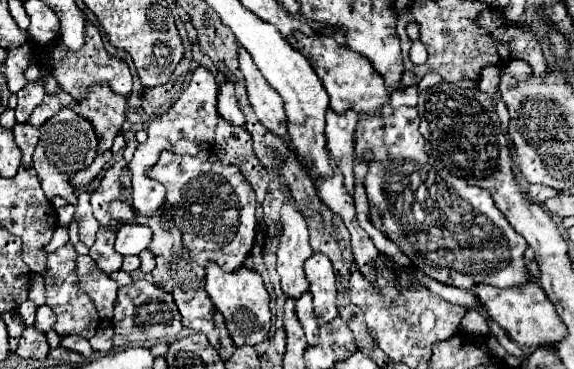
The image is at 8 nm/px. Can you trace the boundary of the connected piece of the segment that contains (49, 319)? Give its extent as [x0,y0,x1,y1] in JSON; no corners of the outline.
[35,304,57,332]

